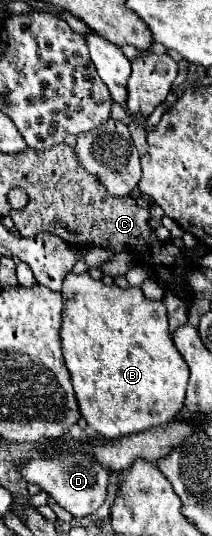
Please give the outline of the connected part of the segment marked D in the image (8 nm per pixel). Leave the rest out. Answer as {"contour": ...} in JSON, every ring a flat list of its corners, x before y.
{"contour":[[36,455,20,467,22,477,28,483,38,483,42,491,58,501,66,511,70,511,76,519,94,515,106,499,108,489,108,471,92,459,84,459,84,455,60,455,60,459,44,459,44,455]]}

